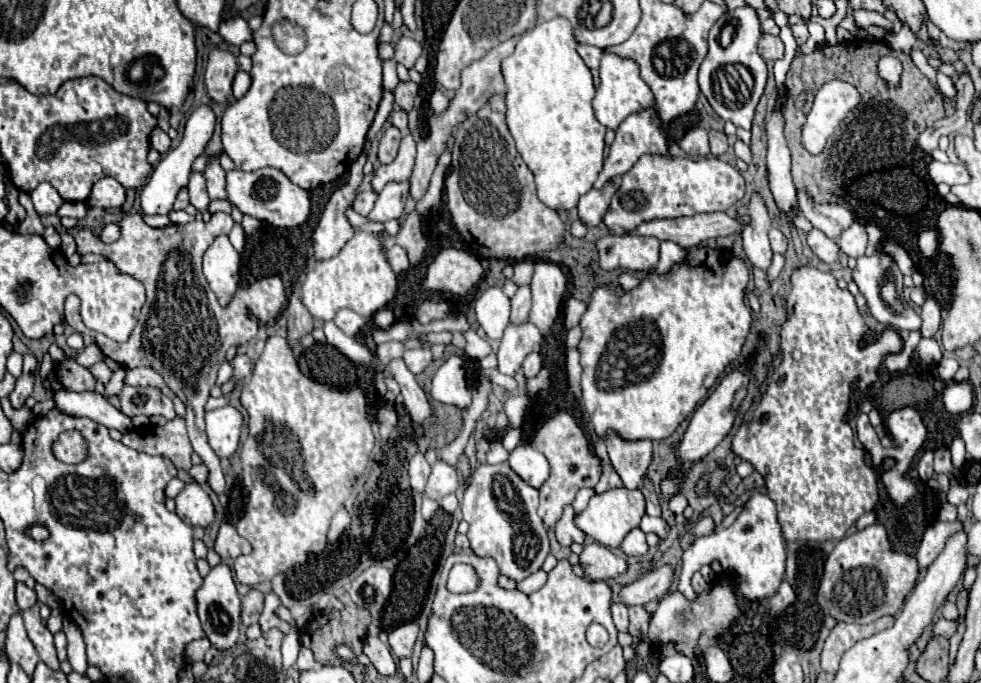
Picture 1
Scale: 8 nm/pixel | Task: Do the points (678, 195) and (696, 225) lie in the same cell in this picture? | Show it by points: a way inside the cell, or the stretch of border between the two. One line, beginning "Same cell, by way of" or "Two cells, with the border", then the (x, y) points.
Two cells, with the border (632, 233), (633, 230), (637, 228), (638, 225), (641, 225), (643, 222), (691, 217), (702, 213), (713, 213), (720, 211), (726, 213), (731, 212)

